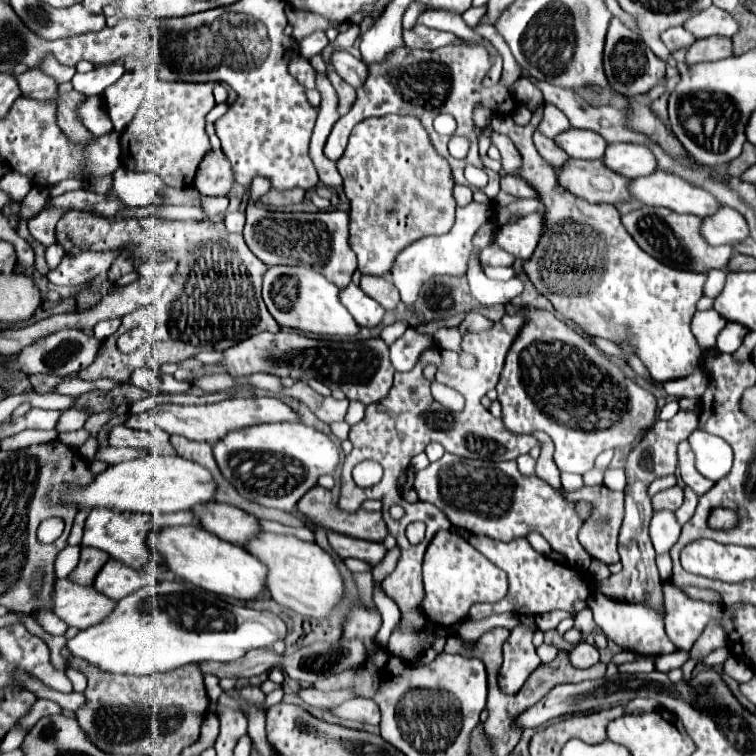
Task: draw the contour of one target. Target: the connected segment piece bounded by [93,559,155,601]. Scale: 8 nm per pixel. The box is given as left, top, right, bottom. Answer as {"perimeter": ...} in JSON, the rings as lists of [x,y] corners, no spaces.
{"perimeter":[[[109,559],[103,569],[97,573],[95,577],[95,589],[99,589],[99,593],[119,601],[123,599],[125,595],[153,583],[155,579],[145,573],[145,571],[135,571],[127,565],[123,565],[121,561],[115,561],[115,559]]]}

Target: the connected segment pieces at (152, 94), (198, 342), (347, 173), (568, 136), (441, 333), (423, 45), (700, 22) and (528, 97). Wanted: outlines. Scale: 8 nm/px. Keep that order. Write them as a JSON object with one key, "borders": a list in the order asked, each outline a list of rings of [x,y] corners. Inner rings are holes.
{"borders":[[[[175,81],[147,88],[133,121],[121,133],[121,165],[131,171],[157,173],[161,181],[171,187],[193,185],[199,163],[207,151],[211,151],[205,133],[205,115],[215,107],[214,85]]],[[[71,211],[57,223],[57,241],[93,251],[131,249],[135,255],[145,259],[163,257],[179,263],[179,269],[161,301],[127,313],[121,319],[117,333],[101,343],[95,361],[79,373],[85,381],[109,377],[129,383],[135,369],[159,369],[163,363],[185,361],[201,351],[223,351],[243,341],[243,337],[251,337],[261,331],[279,331],[277,321],[261,299],[261,277],[267,271],[267,265],[249,251],[241,235],[227,233],[223,223],[167,221],[157,217],[107,219],[89,211]],[[135,327],[143,327],[147,331],[147,341],[151,345],[149,357],[139,357],[139,353],[121,353],[117,349],[117,339]]],[[[389,114],[370,117],[358,123],[349,137],[349,145],[343,157],[337,161],[337,169],[343,177],[343,189],[351,201],[349,223],[349,247],[355,251],[361,275],[383,277],[391,271],[397,255],[411,243],[427,235],[441,235],[455,223],[455,179],[451,167],[443,155],[433,147],[429,133],[417,121],[417,117]]],[[[567,129],[555,139],[555,143],[559,143],[573,159],[603,159],[607,149],[607,141],[599,133],[585,129]]],[[[457,327],[453,329],[437,329],[435,331],[435,343],[441,347],[441,349],[451,349],[451,351],[461,351],[461,337],[459,337],[459,331]]],[[[415,25],[411,31],[403,31],[403,39],[409,49],[429,49],[429,51],[459,41],[453,33],[435,31],[423,25]]],[[[711,5],[711,9],[705,9],[703,13],[699,13],[699,17],[691,17],[685,29],[691,29],[691,33],[695,33],[695,37],[699,39],[711,35],[733,37],[739,31],[739,23],[731,17],[731,13]]],[[[521,77],[521,79],[511,87],[511,93],[513,93],[513,97],[517,99],[517,103],[529,107],[531,111],[543,103],[543,93],[541,93],[541,89],[539,89],[529,77]]]]}

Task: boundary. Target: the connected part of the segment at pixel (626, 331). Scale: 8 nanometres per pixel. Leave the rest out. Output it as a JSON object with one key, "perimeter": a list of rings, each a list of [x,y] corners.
{"perimeter":[[[544,103],[532,113],[529,125],[515,125],[509,115],[491,117],[491,127],[497,133],[505,133],[517,145],[523,157],[523,169],[519,169],[519,177],[527,177],[539,193],[543,193],[545,205],[545,233],[535,249],[535,255],[525,261],[525,273],[531,283],[543,293],[555,309],[567,319],[575,321],[587,335],[603,337],[613,343],[629,345],[635,355],[643,361],[653,381],[669,381],[685,377],[699,369],[699,357],[703,357],[695,335],[691,333],[691,319],[695,315],[695,303],[703,295],[703,283],[707,279],[705,273],[687,273],[681,269],[671,269],[651,255],[647,255],[627,233],[621,223],[621,215],[615,205],[591,205],[567,189],[563,189],[555,177],[555,169],[537,153],[533,145],[533,133],[539,125],[544,111]]]}

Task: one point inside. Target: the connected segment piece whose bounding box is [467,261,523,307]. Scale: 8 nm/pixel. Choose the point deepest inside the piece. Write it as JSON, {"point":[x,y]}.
{"point":[488,292]}

